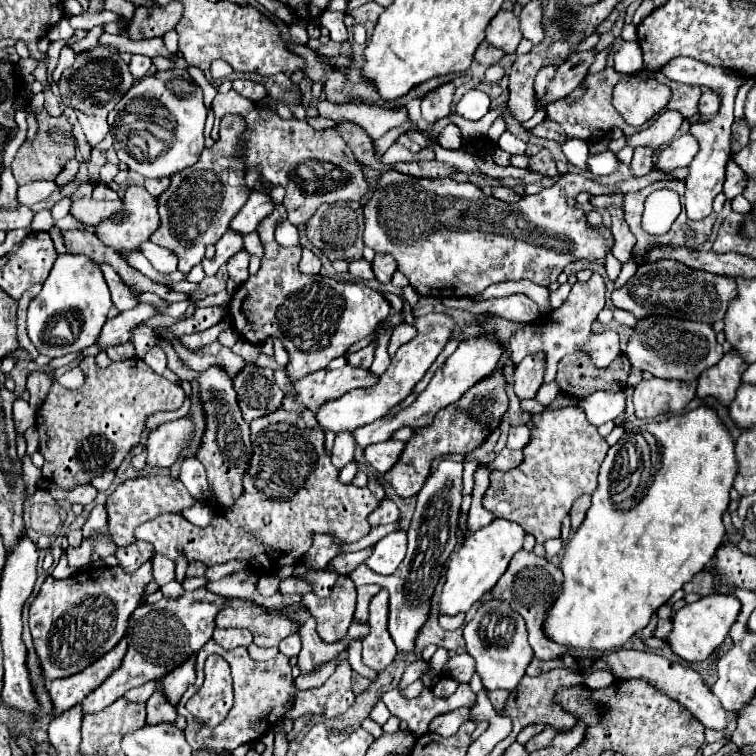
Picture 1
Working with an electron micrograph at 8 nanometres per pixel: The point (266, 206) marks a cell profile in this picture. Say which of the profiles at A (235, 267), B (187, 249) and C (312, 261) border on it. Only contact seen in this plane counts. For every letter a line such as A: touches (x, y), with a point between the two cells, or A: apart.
A: apart
B: touches (239, 210)
C: apart

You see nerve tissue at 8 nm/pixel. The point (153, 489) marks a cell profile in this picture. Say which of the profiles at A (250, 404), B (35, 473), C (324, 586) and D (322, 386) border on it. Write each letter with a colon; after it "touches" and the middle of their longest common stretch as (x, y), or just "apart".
A: apart
B: apart
C: apart
D: touches (134, 532)

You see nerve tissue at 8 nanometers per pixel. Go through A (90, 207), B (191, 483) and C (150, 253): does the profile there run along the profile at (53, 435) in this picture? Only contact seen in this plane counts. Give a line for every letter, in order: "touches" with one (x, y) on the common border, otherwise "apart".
A: apart
B: apart
C: apart

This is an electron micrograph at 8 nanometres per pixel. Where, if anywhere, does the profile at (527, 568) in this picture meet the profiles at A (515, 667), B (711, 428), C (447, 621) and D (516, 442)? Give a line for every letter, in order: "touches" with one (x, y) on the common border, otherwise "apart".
A: touches (523, 620)
B: touches (546, 612)
C: apart
D: apart

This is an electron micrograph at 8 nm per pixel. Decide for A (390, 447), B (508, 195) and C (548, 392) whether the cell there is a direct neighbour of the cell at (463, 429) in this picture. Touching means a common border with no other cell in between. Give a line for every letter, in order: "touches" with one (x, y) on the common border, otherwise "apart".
A: touches (398, 460)
B: apart
C: apart

